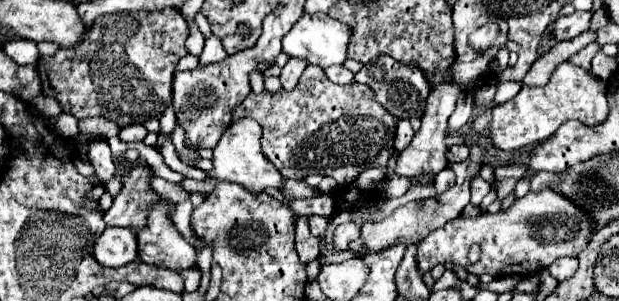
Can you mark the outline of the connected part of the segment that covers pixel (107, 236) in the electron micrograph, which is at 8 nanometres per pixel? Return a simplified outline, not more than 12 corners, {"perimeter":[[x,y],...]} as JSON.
{"perimeter":[[106,228],[94,242],[98,264],[118,268],[138,258],[136,234]]}

